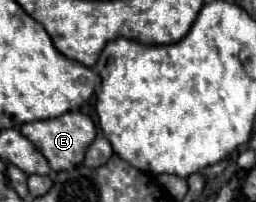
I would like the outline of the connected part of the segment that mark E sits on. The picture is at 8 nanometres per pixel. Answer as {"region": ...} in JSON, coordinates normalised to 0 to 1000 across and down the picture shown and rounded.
{"region":[[[266,554],[242,564],[227,584],[203,594],[148,594],[148,604],[117,604],[94,614],[78,634],[78,653],[133,703],[133,723],[172,762],[172,782],[188,792],[195,832],[211,851],[242,851],[242,842],[289,842],[297,822],[313,822],[328,802],[328,762],[336,733],[359,713],[359,693],[375,683],[375,624],[359,604],[359,584],[344,584],[320,554]]]}

